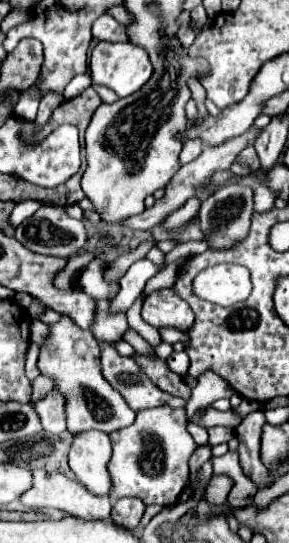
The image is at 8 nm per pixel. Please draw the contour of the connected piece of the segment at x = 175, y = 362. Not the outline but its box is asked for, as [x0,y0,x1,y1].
[167,351,189,377]

